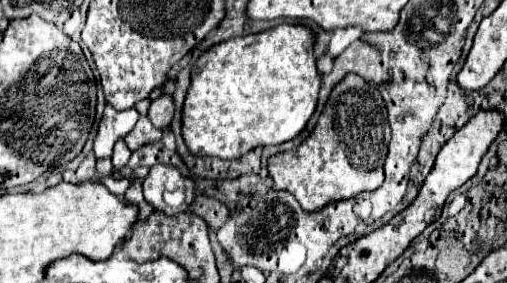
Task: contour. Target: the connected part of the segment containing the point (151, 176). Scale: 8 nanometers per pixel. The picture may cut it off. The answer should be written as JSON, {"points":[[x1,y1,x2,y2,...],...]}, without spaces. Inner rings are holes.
{"points":[[154,165,154,167,150,167,150,173,144,179,142,187,144,187,146,201,154,209,158,209,158,211,166,209,166,203,162,199,162,193,166,189,170,189,170,191,172,189,184,189,184,193,186,193,186,205,190,205,192,199,194,199,194,181,188,179,188,177,184,177,172,165]]}

